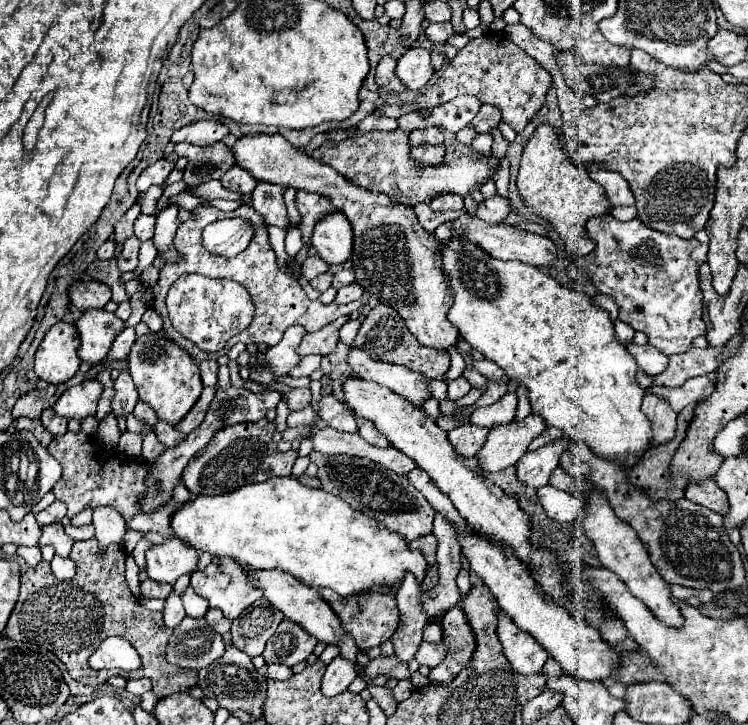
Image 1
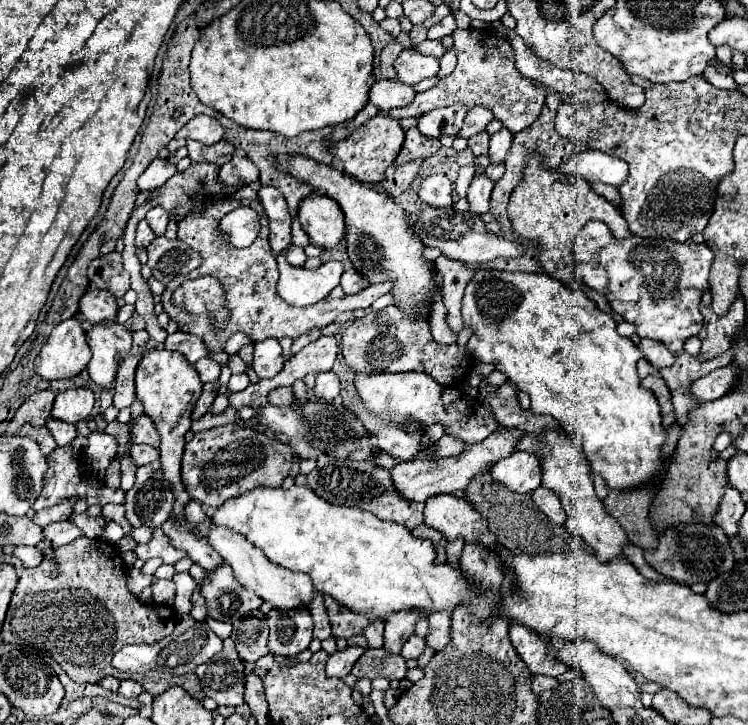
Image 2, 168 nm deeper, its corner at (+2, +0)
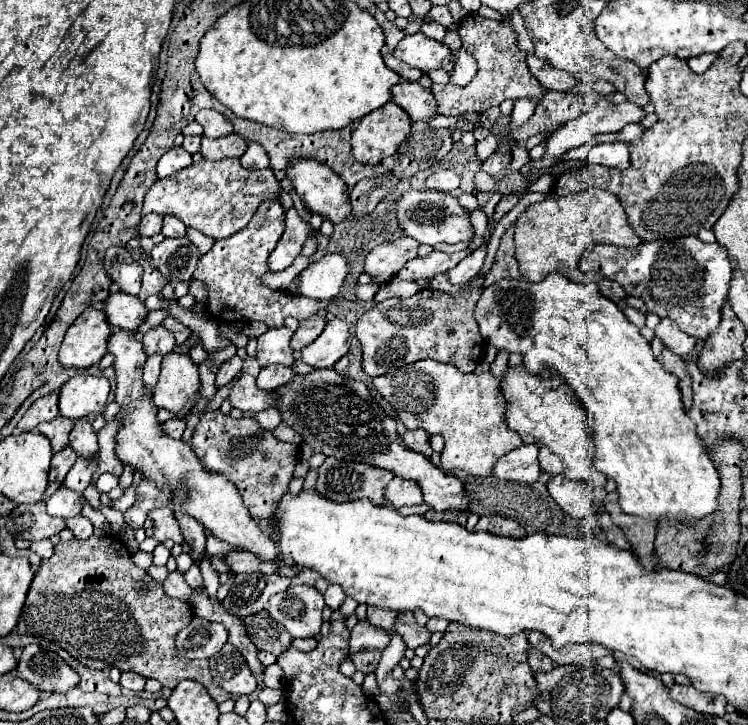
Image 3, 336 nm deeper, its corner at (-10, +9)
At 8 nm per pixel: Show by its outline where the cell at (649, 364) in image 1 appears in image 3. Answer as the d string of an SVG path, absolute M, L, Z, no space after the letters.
M662 319L658 323L656 337L662 339L662 343L664 343L666 349L670 349L672 353L682 355L682 357L688 355L694 349L694 343L696 343L696 339L690 337L690 335L686 335L672 319Z

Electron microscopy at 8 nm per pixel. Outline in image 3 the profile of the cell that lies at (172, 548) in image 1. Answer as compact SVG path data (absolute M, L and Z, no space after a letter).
M170 507L150 511L150 517L154 519L154 539L158 543L164 543L168 539L174 541L174 543L184 543L184 537L180 533L178 523L176 523L174 511Z

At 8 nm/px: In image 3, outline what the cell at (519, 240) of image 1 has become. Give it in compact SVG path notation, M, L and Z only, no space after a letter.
M406 191L396 203L398 223L404 233L418 243L436 245L436 243L468 243L474 235L474 227L470 223L470 213L458 203L458 199L450 193L440 191Z

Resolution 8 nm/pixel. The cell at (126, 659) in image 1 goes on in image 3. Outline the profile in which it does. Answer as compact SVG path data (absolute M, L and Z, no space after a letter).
M194 617L188 627L176 635L178 657L184 659L208 659L216 655L228 641L228 631L218 621Z

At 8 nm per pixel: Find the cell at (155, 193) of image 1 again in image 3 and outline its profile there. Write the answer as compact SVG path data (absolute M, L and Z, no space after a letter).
M164 215L162 235L164 237L184 237L186 235L186 225L174 215Z

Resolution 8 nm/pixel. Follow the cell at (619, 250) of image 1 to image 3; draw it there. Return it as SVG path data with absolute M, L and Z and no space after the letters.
M698 237L644 241L638 247L592 245L582 259L582 271L598 271L616 281L626 295L646 303L648 313L668 317L682 327L684 333L696 339L708 339L720 323L720 307L728 295L732 277L730 259L720 243L704 243Z

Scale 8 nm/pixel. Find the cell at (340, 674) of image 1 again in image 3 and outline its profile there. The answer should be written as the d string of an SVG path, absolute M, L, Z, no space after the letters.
M368 621L358 623L358 625L352 629L352 633L350 633L350 653L348 653L348 657L350 657L352 653L366 651L366 649L378 649L378 651L384 651L384 647L388 645L388 641L390 641L390 635L388 635L388 633L384 633L384 631L380 631L380 629L374 629Z

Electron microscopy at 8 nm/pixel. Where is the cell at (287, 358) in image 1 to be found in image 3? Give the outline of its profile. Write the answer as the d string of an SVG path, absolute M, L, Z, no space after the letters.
M280 327L280 329L268 329L264 335L258 337L258 363L262 367L268 365L286 365L286 367L294 367L294 351L290 347L290 339L292 339L294 331L290 331L288 327Z

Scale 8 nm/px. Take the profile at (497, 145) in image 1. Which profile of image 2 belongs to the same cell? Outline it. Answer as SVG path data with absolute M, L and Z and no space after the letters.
M480 132L476 136L472 136L468 140L468 148L472 150L474 156L480 156L480 154L488 154L489 151L490 136L488 132Z

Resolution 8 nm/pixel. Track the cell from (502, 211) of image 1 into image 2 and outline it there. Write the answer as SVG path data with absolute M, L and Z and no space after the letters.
M476 174L472 178L470 188L468 188L468 200L470 200L470 210L474 214L486 214L488 212L492 186L494 186L494 182L486 174Z

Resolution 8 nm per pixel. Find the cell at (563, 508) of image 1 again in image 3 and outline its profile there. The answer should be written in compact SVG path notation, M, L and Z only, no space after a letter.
M556 475L548 481L550 497L566 511L570 517L582 519L592 515L592 489L584 487L584 483L568 481L562 475Z

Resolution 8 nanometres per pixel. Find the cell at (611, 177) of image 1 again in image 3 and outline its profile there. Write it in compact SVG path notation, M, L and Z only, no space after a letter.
M600 143L592 147L592 151L587 156L587 163L626 169L630 165L630 153L626 143Z

